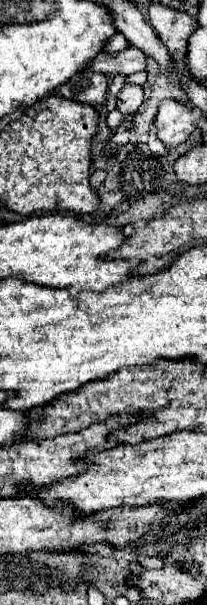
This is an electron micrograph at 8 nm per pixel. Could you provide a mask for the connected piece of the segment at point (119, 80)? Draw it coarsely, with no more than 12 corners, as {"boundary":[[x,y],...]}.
{"boundary":[[115,75],[109,85],[106,107],[115,108],[115,98],[125,85],[126,76]]}

